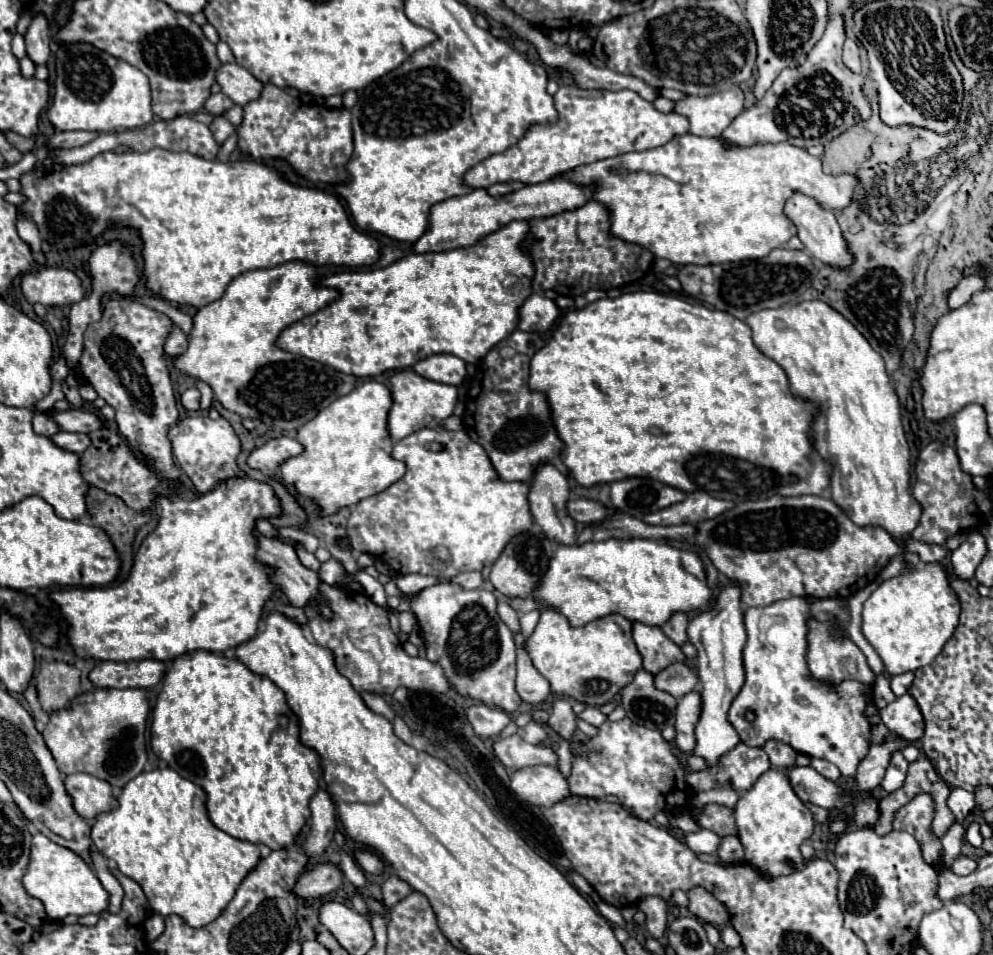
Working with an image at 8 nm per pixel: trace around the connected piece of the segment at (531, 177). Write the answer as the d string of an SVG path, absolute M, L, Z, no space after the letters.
M565 85L556 92L554 104L558 104L556 122L532 124L520 138L520 146L510 146L502 154L494 154L470 168L464 174L464 184L470 188L488 188L496 182L512 180L538 184L580 164L590 164L626 152L656 148L670 142L674 136L688 132L688 120L684 116L676 112L662 114L632 90L612 92Z

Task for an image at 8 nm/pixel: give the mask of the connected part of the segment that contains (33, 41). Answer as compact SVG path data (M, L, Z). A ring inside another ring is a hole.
M44 12L34 14L32 24L24 34L24 40L26 40L26 54L34 60L34 64L46 64L50 56L50 32Z

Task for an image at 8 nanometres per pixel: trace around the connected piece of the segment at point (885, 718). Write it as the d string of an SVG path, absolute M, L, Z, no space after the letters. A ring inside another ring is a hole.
M904 694L890 702L886 708L880 710L880 716L890 734L900 736L902 740L916 742L924 734L922 714L910 694Z

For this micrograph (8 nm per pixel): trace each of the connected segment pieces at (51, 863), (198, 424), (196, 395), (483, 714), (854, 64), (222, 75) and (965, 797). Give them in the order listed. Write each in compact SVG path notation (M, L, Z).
M36 834L32 838L30 864L22 878L22 884L32 898L38 898L44 904L46 914L52 920L62 920L68 914L100 914L108 908L108 892L102 888L90 866L78 854L54 844L44 834Z
M188 416L170 428L168 438L172 442L172 452L174 452L178 466L194 482L198 492L208 492L214 488L214 484L226 478L244 476L236 466L236 456L240 452L240 440L234 434L228 420L224 418L212 420L208 416Z
M188 388L182 396L180 396L180 402L186 410L190 412L198 412L200 410L200 392L198 388Z
M486 704L470 706L466 716L468 716L474 732L482 738L496 738L506 728L506 724L510 722L510 718L504 710L490 708Z
M846 40L844 44L844 54L842 54L844 66L848 66L854 72L860 72L860 58L858 58L858 46L852 40Z
M222 64L216 70L216 82L220 84L222 92L238 106L244 106L246 102L258 98L262 90L262 82L256 80L246 68L234 64Z
M952 788L950 790L948 808L954 812L954 816L956 816L958 822L964 822L966 820L966 816L974 808L974 804L976 804L976 800L974 800L974 794L972 792L962 790L962 788Z

